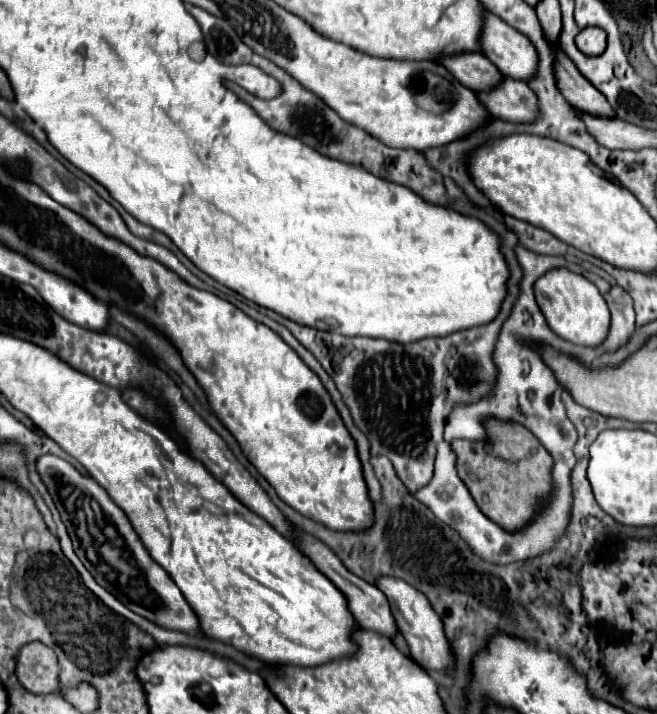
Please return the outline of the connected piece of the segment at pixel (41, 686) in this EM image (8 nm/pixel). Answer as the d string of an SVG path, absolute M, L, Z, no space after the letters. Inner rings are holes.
M28 643L18 651L16 677L30 693L60 691L56 653L44 643Z

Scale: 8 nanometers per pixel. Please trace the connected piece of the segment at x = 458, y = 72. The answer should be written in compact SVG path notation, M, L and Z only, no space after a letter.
M460 53L448 59L442 59L442 65L468 89L474 93L484 93L500 85L504 75L500 69L486 57L478 53Z

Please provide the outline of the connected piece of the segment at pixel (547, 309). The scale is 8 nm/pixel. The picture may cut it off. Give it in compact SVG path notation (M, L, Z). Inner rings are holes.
M552 269L534 283L534 293L550 329L562 339L568 339L570 343L582 347L600 347L600 343L608 337L610 331L608 305L600 291L596 289L596 285L584 279L582 275L576 275L568 269Z

